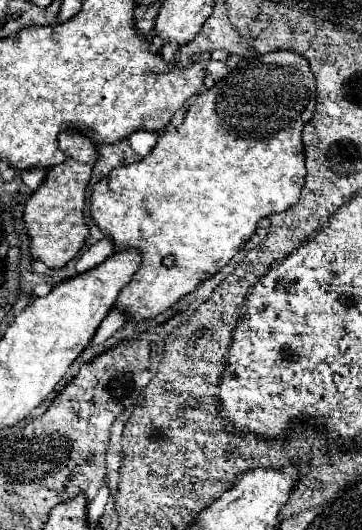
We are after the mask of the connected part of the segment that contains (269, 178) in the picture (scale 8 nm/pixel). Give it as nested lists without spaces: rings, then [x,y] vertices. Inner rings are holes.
[[[273,51],[261,57],[255,57],[251,61],[247,61],[243,67],[231,71],[227,77],[223,77],[215,87],[203,91],[201,95],[197,95],[191,105],[189,111],[185,115],[185,121],[173,131],[173,133],[161,133],[159,141],[155,145],[155,149],[143,157],[141,161],[133,163],[133,165],[125,165],[125,167],[117,167],[113,169],[105,179],[101,179],[95,187],[93,187],[93,195],[91,195],[91,217],[95,221],[95,225],[113,241],[115,245],[115,253],[127,251],[127,249],[135,249],[141,255],[141,265],[137,269],[137,273],[133,275],[133,279],[121,289],[113,309],[121,311],[123,315],[127,315],[133,321],[145,321],[145,319],[153,319],[159,313],[167,311],[171,305],[175,305],[183,295],[195,291],[205,279],[213,277],[215,273],[219,273],[229,259],[249,241],[249,237],[255,233],[257,223],[263,217],[269,217],[271,213],[281,213],[287,207],[295,205],[299,201],[299,191],[305,183],[305,151],[303,151],[303,143],[301,143],[301,133],[303,127],[307,125],[307,121],[313,117],[315,111],[315,77],[309,71],[309,63],[301,57],[297,57],[293,51]],[[219,113],[227,113],[227,127],[219,121]],[[173,255],[175,257],[175,265],[173,267],[163,267],[161,259]]]

